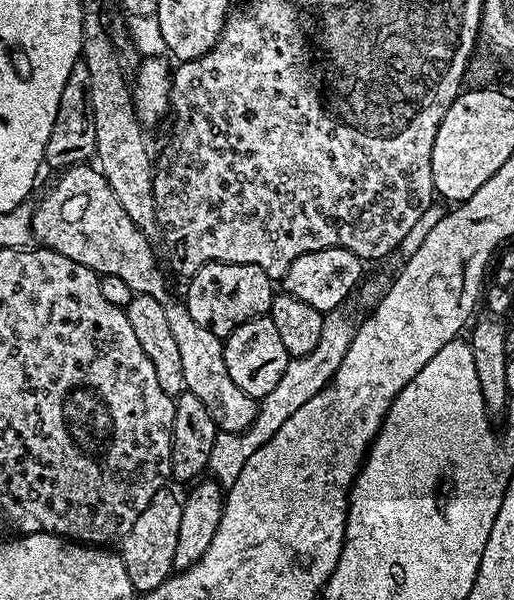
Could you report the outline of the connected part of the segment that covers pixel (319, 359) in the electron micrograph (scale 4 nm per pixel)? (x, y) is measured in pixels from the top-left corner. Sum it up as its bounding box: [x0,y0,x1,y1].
[208,308,357,486]

